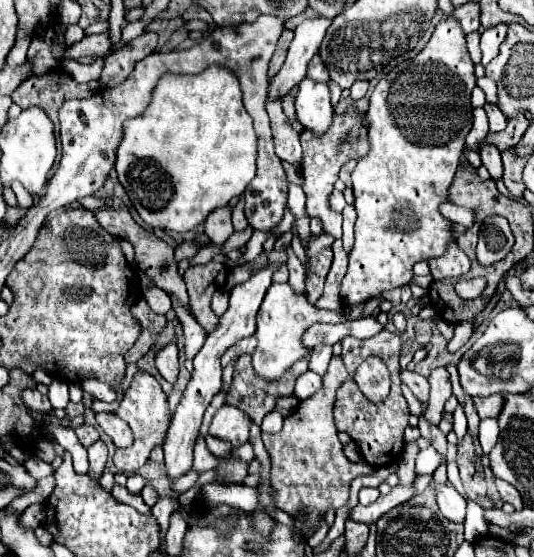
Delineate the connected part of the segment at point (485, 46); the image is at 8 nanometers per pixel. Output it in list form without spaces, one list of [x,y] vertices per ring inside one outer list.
[[[499,23],[497,27],[491,27],[487,31],[481,33],[481,51],[483,51],[483,65],[487,65],[491,59],[495,59],[499,55],[499,45],[505,41],[507,37],[507,25]]]

